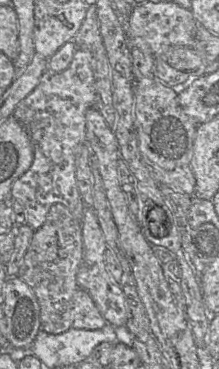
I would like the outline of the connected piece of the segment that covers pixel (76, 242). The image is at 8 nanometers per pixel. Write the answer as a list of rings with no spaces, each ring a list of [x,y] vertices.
[[[54,204],[49,209],[44,224],[35,231],[17,274],[17,277],[31,288],[38,300],[40,328],[44,332],[57,335],[72,328],[72,300],[80,288],[77,283],[77,273],[82,264],[83,253],[82,221],[77,220],[65,206]]]

